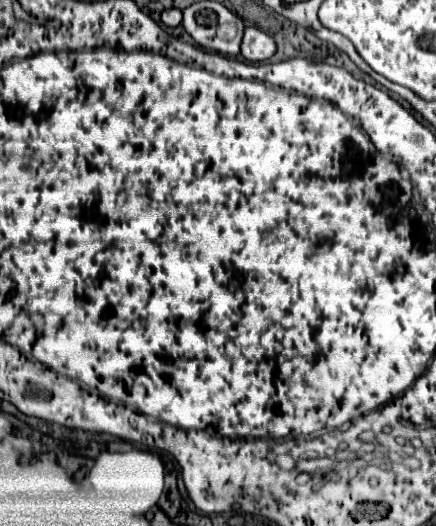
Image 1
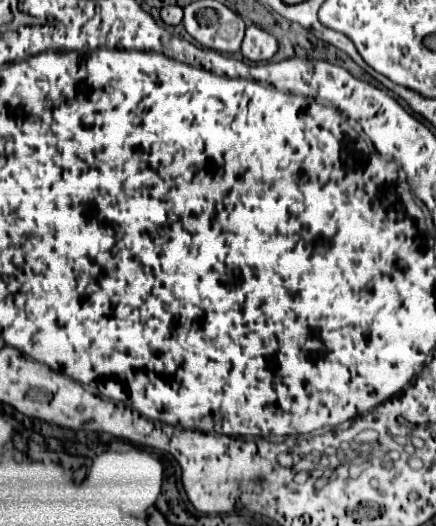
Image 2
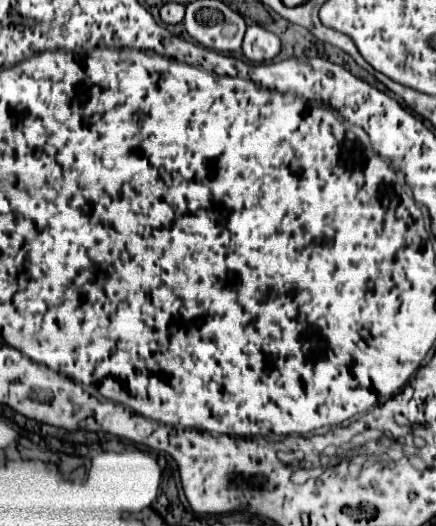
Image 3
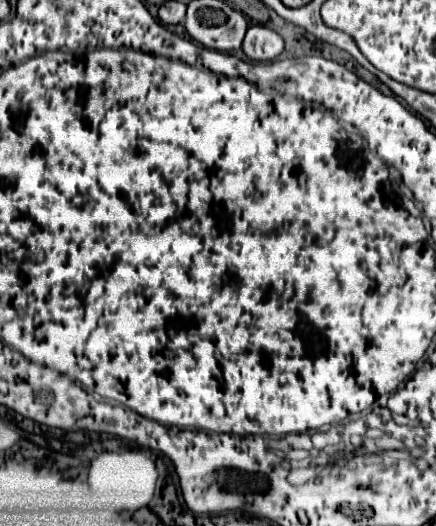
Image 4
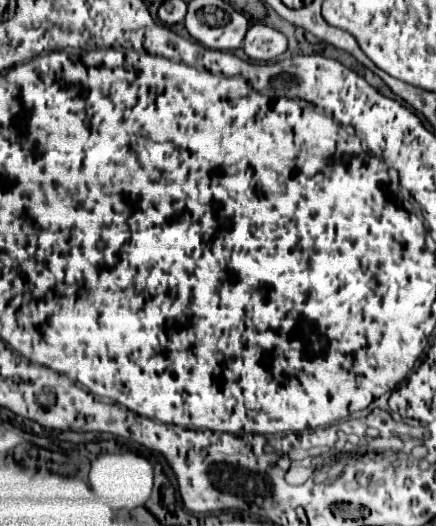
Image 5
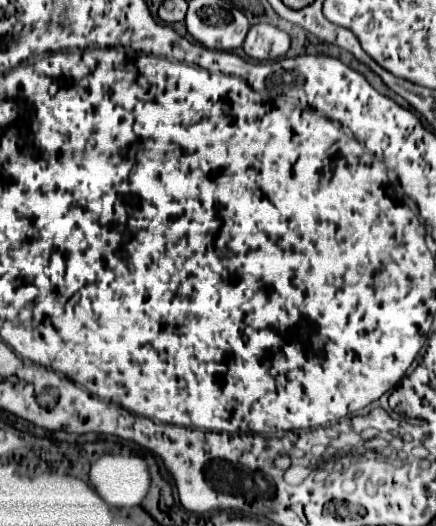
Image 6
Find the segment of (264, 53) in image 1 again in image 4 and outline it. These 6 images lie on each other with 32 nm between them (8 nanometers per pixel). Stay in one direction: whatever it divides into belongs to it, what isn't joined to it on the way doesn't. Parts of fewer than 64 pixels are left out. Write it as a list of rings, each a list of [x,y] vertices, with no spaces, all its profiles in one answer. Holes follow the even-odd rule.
[[[254,24],[246,32],[242,50],[250,61],[272,61],[276,56],[282,54],[284,38],[278,32],[266,28],[262,24]]]

